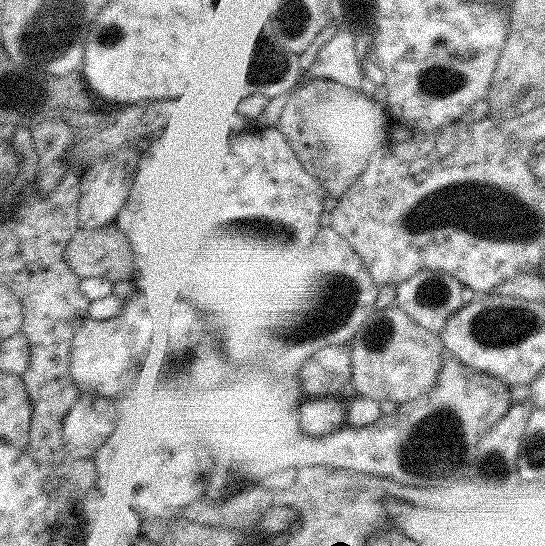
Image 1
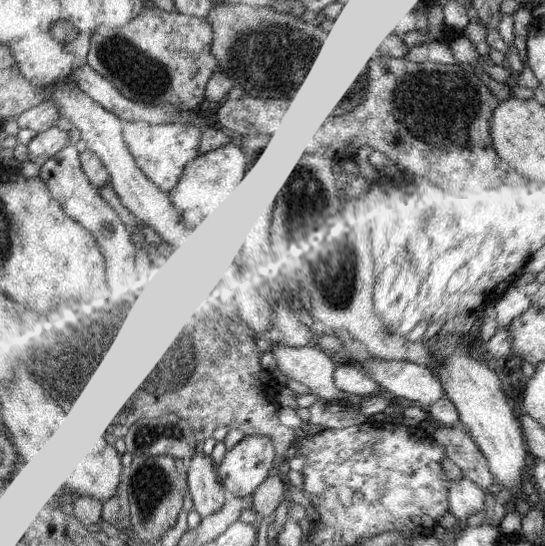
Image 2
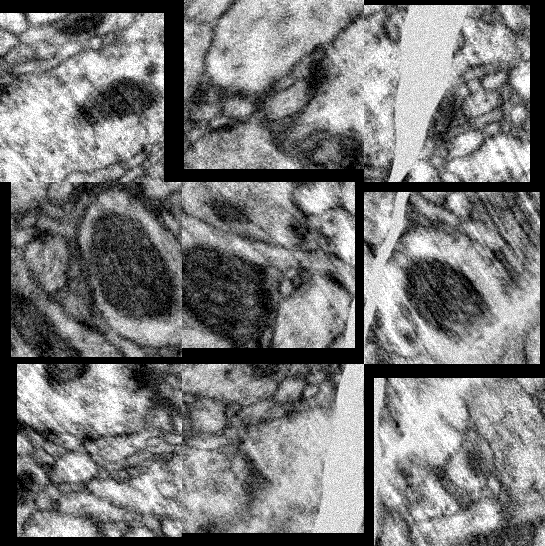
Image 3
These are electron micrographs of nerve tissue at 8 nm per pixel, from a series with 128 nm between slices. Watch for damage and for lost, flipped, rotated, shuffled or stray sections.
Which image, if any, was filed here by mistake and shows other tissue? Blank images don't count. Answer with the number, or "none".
1

